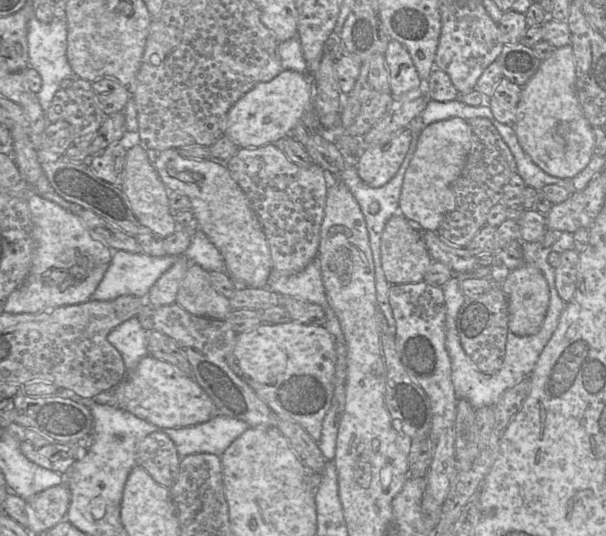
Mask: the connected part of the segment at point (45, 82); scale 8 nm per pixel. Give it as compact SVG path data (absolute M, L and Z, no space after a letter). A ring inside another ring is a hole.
M33 17L29 20L27 27L29 65L41 76L42 86L37 93L37 97L42 109L46 112L55 93L61 88L60 83L62 80L75 75L67 60L67 23L65 20L60 20L56 17L50 23L43 23L36 17Z

